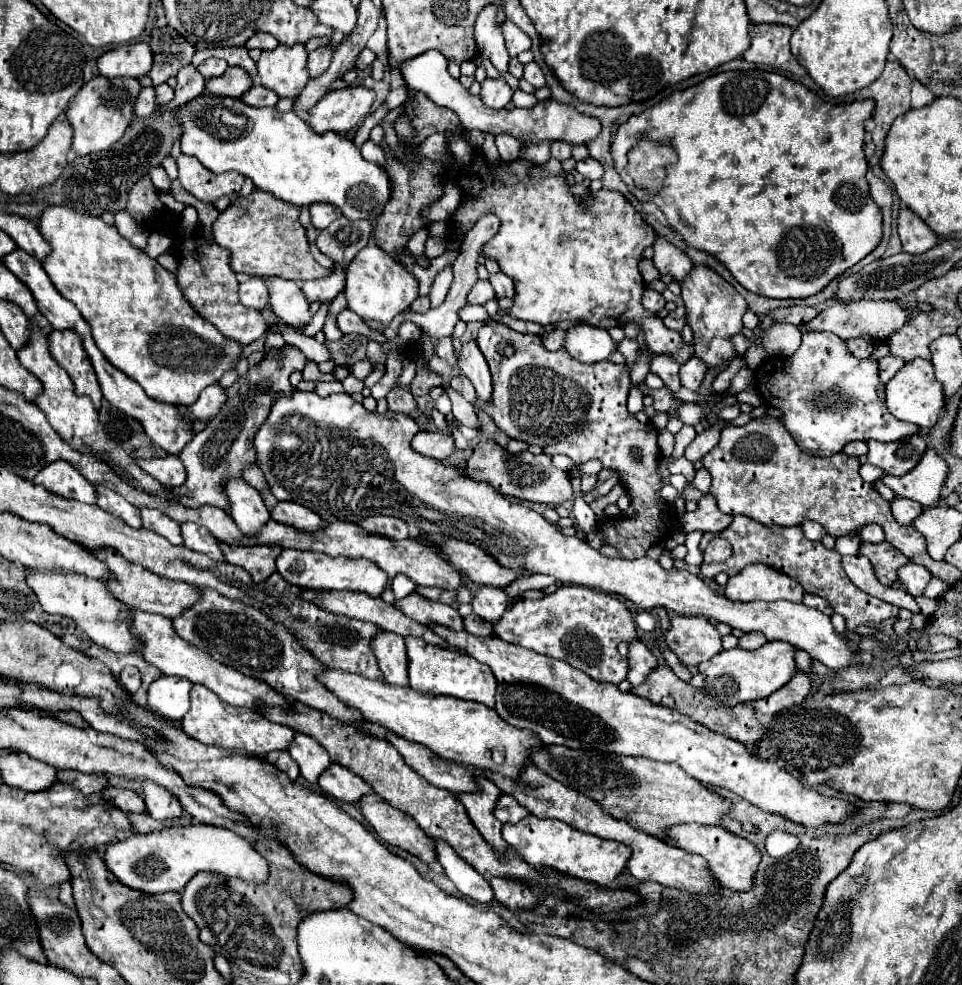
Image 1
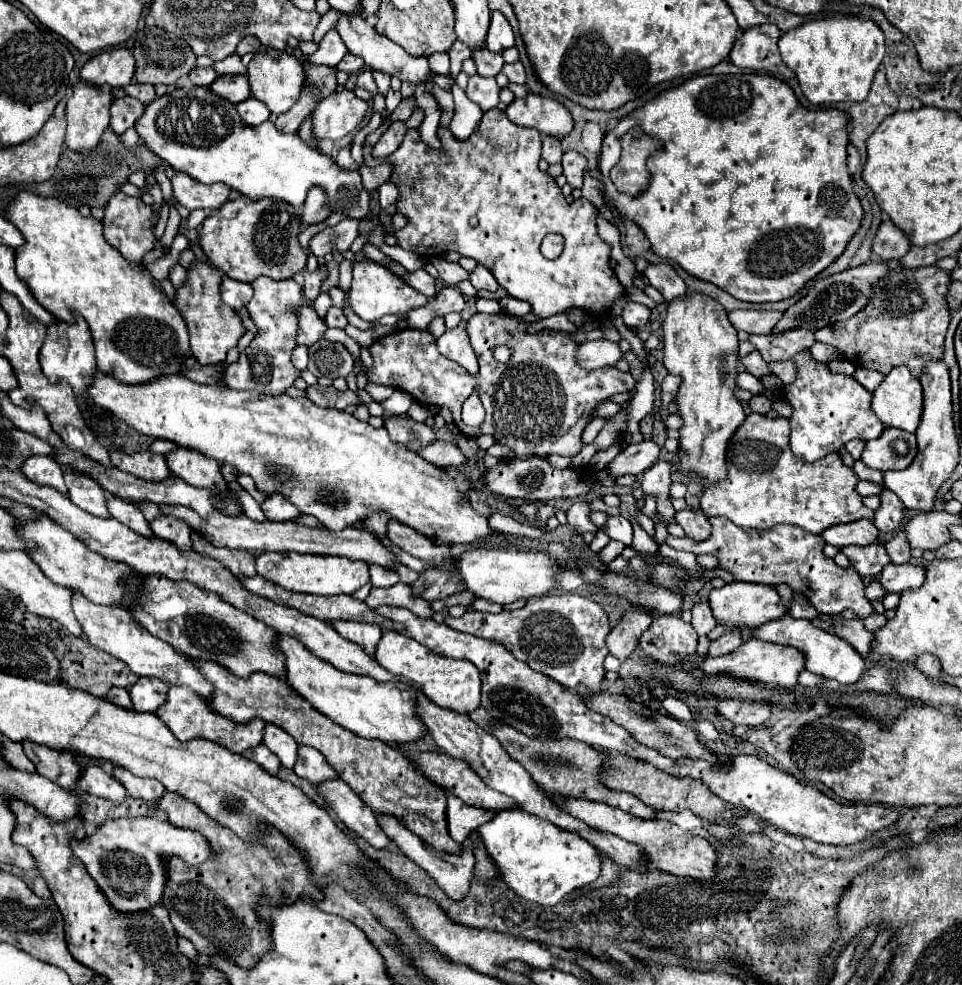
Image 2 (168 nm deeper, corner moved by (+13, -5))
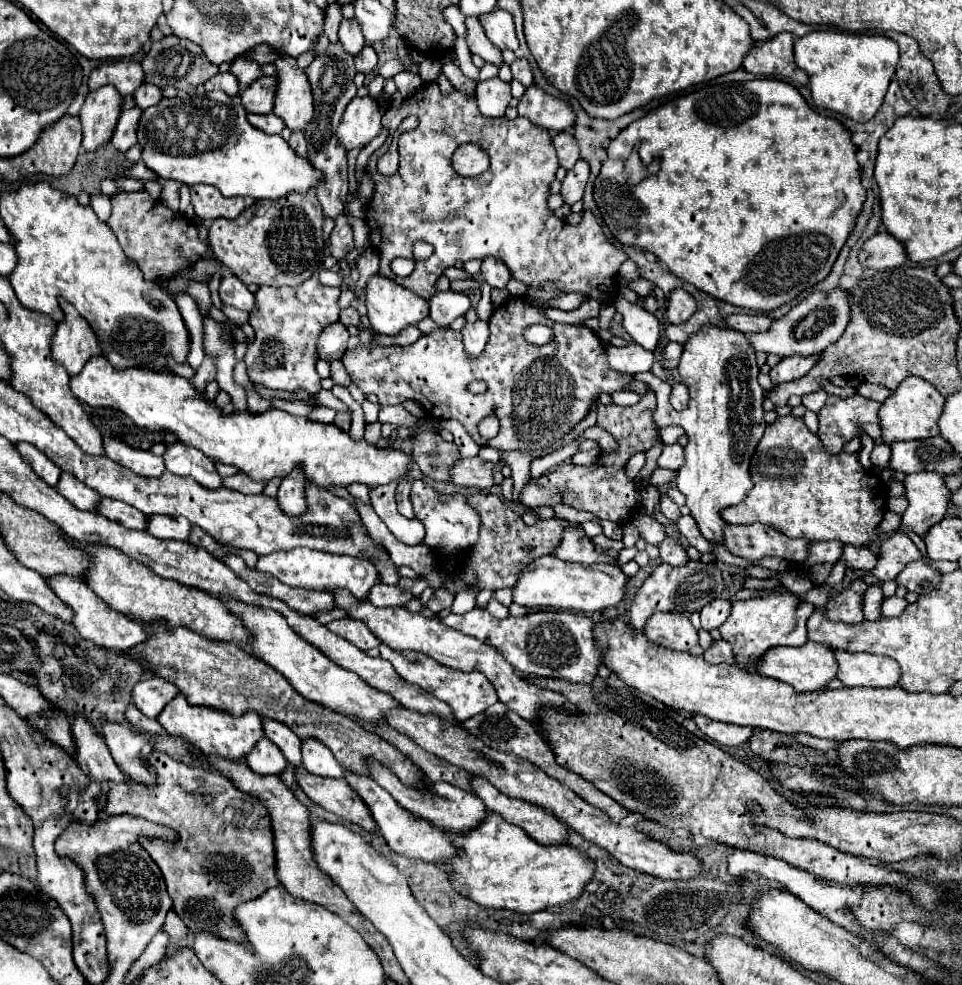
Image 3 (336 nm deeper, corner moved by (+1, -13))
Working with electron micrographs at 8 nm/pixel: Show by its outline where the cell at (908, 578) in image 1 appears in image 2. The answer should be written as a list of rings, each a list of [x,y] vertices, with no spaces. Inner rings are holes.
[[[886,564],[882,574],[880,574],[880,582],[886,588],[886,592],[904,592],[904,590],[914,590],[920,588],[924,584],[924,570],[912,564]]]

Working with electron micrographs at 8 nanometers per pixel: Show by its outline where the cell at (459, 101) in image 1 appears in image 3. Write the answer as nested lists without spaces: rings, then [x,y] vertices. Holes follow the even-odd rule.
[[[530,86],[526,90],[524,98],[518,104],[518,114],[540,128],[546,128],[552,134],[570,130],[576,122],[574,112],[564,100],[542,92],[538,86]]]

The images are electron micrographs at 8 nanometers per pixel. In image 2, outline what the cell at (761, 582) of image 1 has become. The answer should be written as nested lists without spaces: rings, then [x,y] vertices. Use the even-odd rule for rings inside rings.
[[[732,582],[718,590],[714,588],[710,592],[708,600],[710,600],[710,608],[712,608],[716,622],[730,628],[732,632],[740,632],[740,634],[746,634],[746,630],[758,628],[758,626],[778,620],[786,614],[786,606],[774,586],[754,586],[748,582]]]

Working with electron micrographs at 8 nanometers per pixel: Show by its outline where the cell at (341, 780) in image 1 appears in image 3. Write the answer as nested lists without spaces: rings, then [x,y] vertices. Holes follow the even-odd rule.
[[[310,738],[302,742],[302,764],[314,776],[344,778],[344,770],[336,762],[334,754],[318,740]]]

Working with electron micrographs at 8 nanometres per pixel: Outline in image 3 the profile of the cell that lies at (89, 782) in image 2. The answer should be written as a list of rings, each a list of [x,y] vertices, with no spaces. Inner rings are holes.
[[[84,716],[72,720],[72,734],[76,742],[76,762],[82,772],[94,782],[126,782],[126,774],[116,766],[104,738],[96,736]]]

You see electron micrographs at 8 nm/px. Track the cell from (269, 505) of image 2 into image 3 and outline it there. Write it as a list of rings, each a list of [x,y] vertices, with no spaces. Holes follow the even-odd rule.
[[[294,470],[290,478],[282,480],[278,490],[278,504],[280,504],[280,510],[290,518],[300,518],[308,510],[304,486],[302,486],[302,474],[298,474],[298,470]]]

